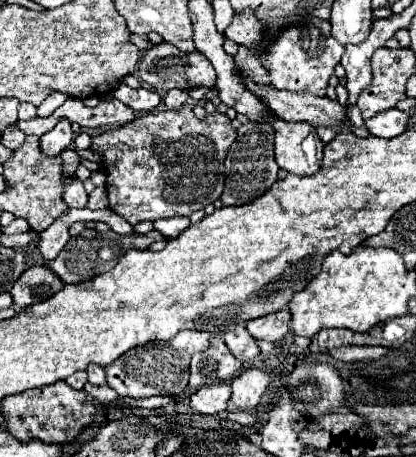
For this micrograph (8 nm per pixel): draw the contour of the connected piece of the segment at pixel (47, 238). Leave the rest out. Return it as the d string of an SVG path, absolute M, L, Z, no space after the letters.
M83 210L65 212L65 218L59 218L57 222L53 222L47 230L43 230L39 234L39 252L41 252L43 260L49 262L49 260L57 258L57 254L63 250L63 246L71 238L69 227L73 222L83 222L83 220L95 222L95 218L97 218L97 214L83 214Z

